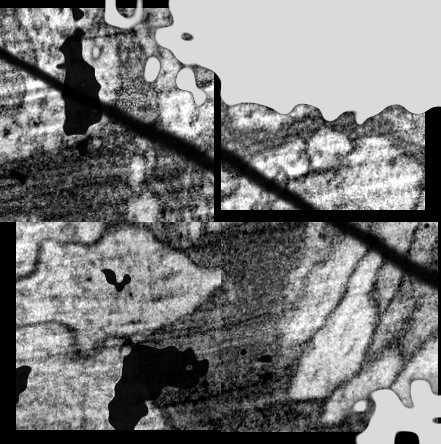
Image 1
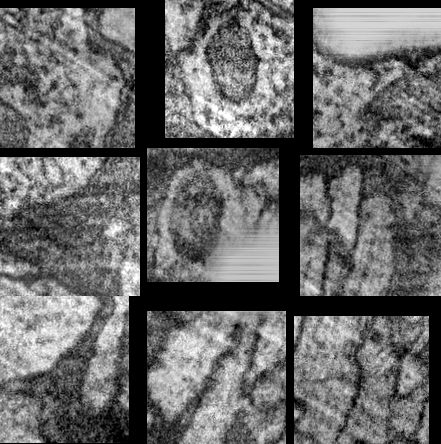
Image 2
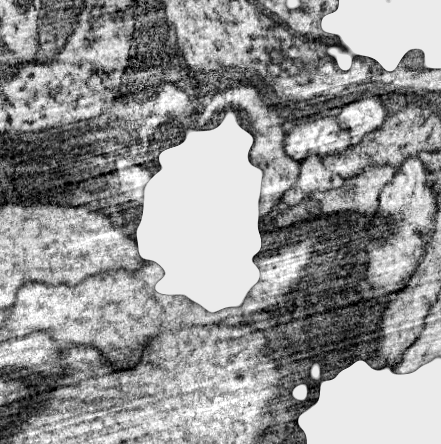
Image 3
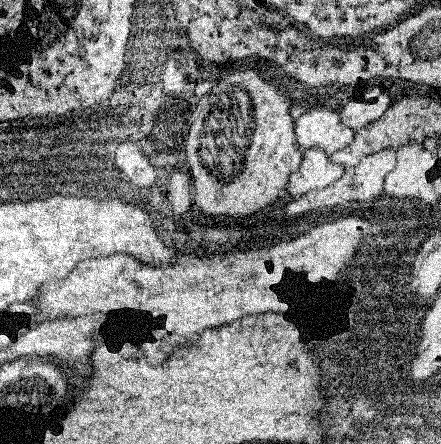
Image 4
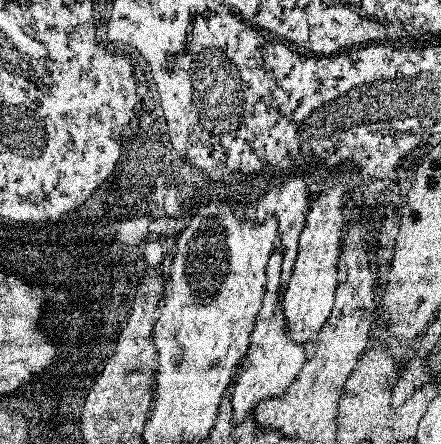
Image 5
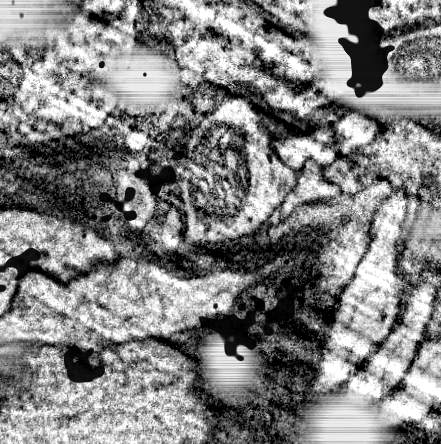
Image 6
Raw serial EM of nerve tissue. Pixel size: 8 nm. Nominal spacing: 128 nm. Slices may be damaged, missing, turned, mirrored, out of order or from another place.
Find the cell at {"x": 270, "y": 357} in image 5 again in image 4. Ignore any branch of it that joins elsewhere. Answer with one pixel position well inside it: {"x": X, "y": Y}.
{"x": 317, "y": 172}

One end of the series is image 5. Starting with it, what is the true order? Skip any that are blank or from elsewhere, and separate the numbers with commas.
5, 2, 1, 6, 3, 4

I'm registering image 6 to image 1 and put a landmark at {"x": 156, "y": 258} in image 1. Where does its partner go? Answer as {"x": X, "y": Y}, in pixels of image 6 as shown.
{"x": 135, "y": 282}

